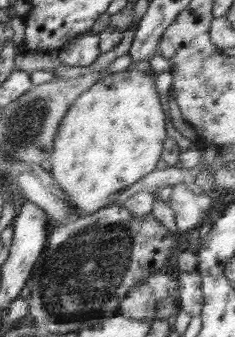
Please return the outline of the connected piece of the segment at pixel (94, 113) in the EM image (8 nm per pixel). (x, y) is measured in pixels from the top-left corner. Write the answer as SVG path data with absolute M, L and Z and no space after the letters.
M126 70L103 78L96 86L84 93L71 106L65 121L61 124L51 162L52 174L69 194L69 201L77 210L70 221L82 216L98 213L108 207L121 194L127 192L142 176L155 170L160 162L162 142L166 140L164 128L164 110L156 92L156 74L146 74L135 70Z

